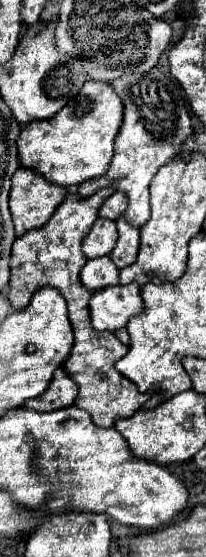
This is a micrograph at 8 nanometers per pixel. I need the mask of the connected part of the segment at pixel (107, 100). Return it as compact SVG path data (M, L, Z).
M85 81L77 97L71 99L71 103L67 103L67 107L63 107L63 111L59 111L53 119L31 121L21 127L21 135L17 137L19 161L23 167L31 167L51 183L63 187L103 177L109 169L113 141L121 123L123 101L115 95L111 83Z

